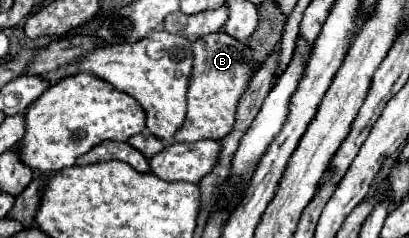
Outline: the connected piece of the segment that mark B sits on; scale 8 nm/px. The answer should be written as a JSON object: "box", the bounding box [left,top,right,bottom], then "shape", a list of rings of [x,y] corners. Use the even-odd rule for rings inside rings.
{"box":[176,30,258,142],"shape":[[[224,30],[216,34],[202,36],[194,42],[194,66],[192,66],[192,84],[188,88],[188,112],[184,128],[176,132],[176,142],[198,142],[206,138],[222,140],[232,132],[238,102],[248,88],[258,62],[248,42],[226,34]]]}

